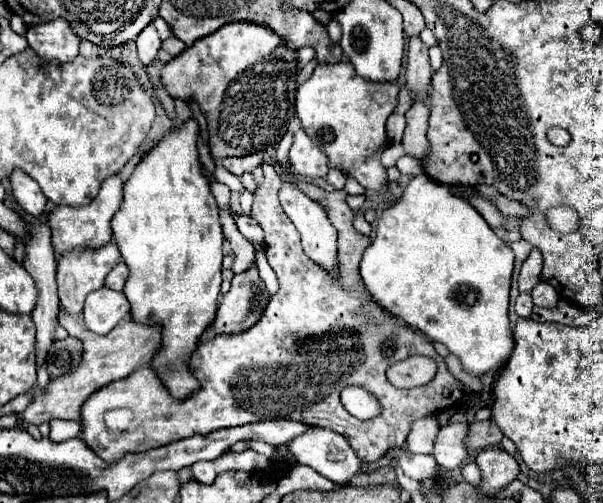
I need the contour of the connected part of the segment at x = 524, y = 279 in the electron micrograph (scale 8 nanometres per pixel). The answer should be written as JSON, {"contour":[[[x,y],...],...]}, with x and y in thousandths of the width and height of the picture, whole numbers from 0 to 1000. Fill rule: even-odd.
{"contour":[[[887,491],[884,499],[881,499],[881,507],[874,511],[874,519],[867,523],[867,531],[864,531],[864,543],[861,543],[861,579],[867,583],[867,579],[881,579],[894,559],[897,559],[897,523],[900,523],[900,515],[897,515],[897,499]]]}

